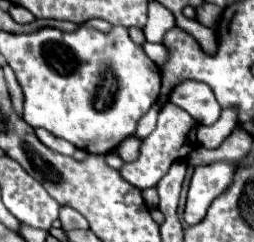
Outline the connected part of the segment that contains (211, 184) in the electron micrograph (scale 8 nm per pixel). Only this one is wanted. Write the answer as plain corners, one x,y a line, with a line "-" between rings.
216,161
206,167
194,169
188,201
186,201
186,211
184,211
184,221
188,225
196,225
198,221
204,219
210,203
232,181
234,169
236,169
236,163
228,163
228,161

